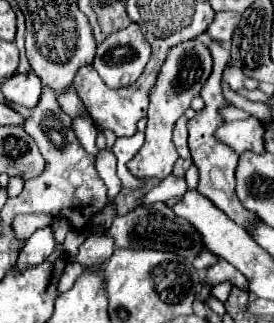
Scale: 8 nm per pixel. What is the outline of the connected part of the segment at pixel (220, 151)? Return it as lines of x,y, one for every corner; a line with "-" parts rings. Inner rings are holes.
211,40
208,48
213,58
213,70
211,77
203,83
203,89
201,89
201,97
205,101
205,107
191,119
187,121
187,127
189,127
189,149
191,149
191,157
193,157
193,163
195,167
199,169
199,187
197,191
201,195
205,195
215,207
219,207
223,213
227,213
237,225
241,227
249,227
257,217
251,215
251,211
247,211
237,195
235,195
235,167
237,167
237,153
231,149
231,147
225,147
225,143
221,143
217,137
215,137
215,131
217,127
221,127
223,117
221,117
221,109
227,107
229,103
225,101
223,97
223,89
221,89
222,73
229,59
231,59
230,52
225,49
218,41

